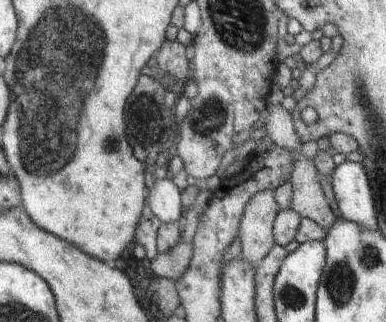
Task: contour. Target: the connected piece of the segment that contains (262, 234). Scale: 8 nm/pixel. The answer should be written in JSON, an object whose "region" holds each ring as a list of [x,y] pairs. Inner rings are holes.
{"region":[[[262,190],[252,197],[243,211],[239,223],[241,255],[249,262],[259,263],[274,248],[272,227],[278,213],[278,202],[275,190]]]}

